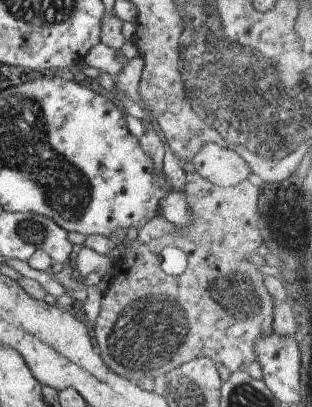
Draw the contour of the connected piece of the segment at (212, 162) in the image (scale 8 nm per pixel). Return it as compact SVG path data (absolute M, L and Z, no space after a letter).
M203 143L190 162L197 175L221 188L233 187L245 181L251 173L250 167L238 153L215 143Z

